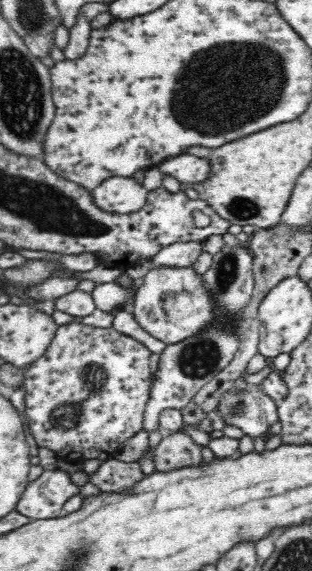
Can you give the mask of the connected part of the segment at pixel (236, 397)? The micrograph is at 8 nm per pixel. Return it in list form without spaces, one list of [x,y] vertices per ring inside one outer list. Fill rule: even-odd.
[[[260,387],[248,390],[231,388],[219,400],[216,410],[226,425],[239,427],[252,440],[269,435],[269,427],[279,421],[278,401]]]

